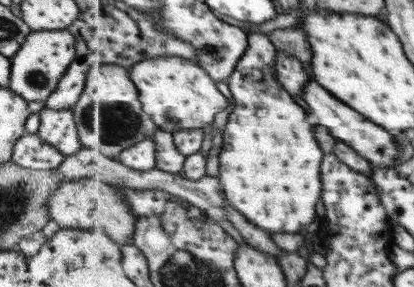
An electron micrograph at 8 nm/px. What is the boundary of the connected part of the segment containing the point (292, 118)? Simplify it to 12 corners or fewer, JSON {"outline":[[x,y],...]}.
{"outline":[[269,34],[227,80],[224,197],[271,234],[313,223],[323,149]]}

